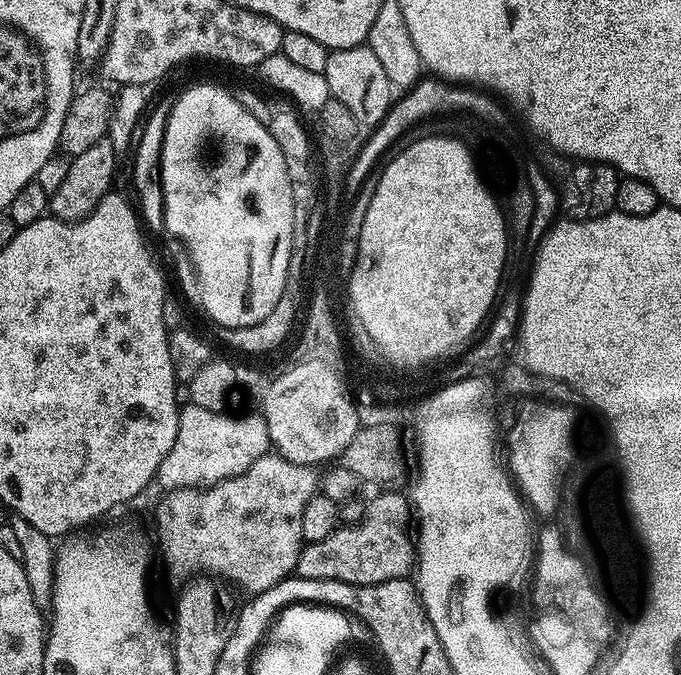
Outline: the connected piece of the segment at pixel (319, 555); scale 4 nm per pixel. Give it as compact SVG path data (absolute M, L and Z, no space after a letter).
M384 490L365 503L362 518L352 524L339 525L322 539L301 547L295 575L302 578L337 580L358 586L403 580L415 567L415 543L406 524L411 523L409 499L396 490Z

